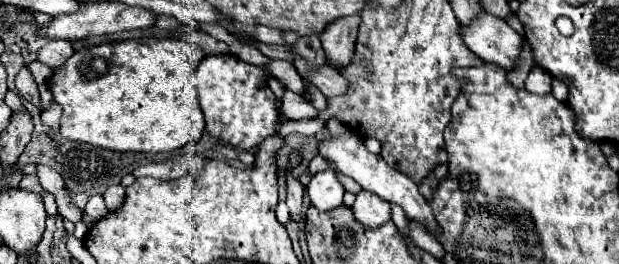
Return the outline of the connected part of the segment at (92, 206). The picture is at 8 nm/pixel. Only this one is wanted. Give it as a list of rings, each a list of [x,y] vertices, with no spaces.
[[[93,195],[93,197],[89,199],[85,211],[87,211],[87,215],[91,215],[93,219],[103,219],[103,217],[109,213],[101,195]]]

